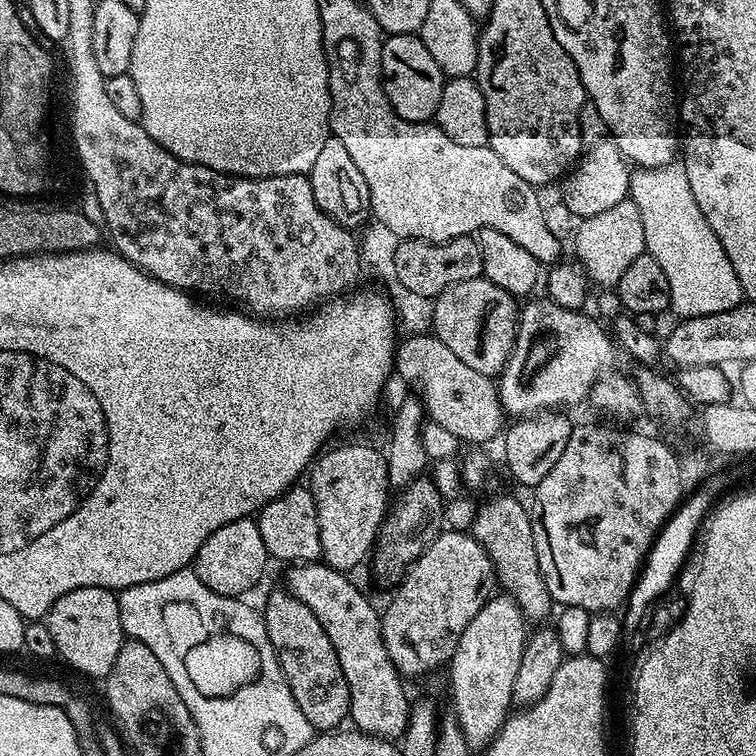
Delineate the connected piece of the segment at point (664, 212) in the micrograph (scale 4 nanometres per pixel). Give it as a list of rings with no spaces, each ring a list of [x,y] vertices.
[[[683,163],[637,167],[629,178],[629,193],[644,219],[645,249],[662,266],[670,282],[670,298],[677,317],[718,314],[723,308],[742,303],[738,278],[732,274],[722,246],[716,243],[714,230],[708,228],[706,214],[698,210],[698,201],[690,194],[690,178],[686,178]]]

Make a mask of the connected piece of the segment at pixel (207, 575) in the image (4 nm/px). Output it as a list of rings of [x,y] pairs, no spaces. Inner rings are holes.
[[[245,518],[224,524],[198,550],[194,561],[194,570],[198,578],[214,594],[222,594],[233,598],[243,597],[264,576],[270,565],[270,557],[266,550],[266,542],[262,542],[262,534],[258,534],[255,519]]]

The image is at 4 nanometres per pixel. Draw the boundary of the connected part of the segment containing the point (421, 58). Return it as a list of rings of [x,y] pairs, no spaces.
[[[419,35],[388,36],[382,46],[380,73],[384,79],[386,98],[402,119],[414,123],[429,123],[435,117],[446,77],[438,62],[434,62],[430,50],[426,50]]]

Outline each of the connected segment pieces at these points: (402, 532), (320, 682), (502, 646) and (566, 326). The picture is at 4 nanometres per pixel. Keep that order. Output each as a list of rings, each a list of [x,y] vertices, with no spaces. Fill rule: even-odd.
[[[417,478],[407,484],[399,493],[400,501],[391,505],[380,526],[370,565],[377,578],[384,584],[399,585],[408,574],[408,569],[416,561],[430,542],[434,542],[442,531],[442,513],[445,501],[440,499],[440,491],[430,478]]]
[[[287,590],[270,593],[262,607],[262,615],[268,641],[276,652],[286,686],[290,686],[290,694],[294,694],[298,710],[306,714],[306,722],[320,734],[339,729],[343,725],[340,723],[349,719],[350,686],[346,674],[342,674],[334,646],[330,646],[330,638],[326,638],[326,630],[322,630],[322,622],[314,618],[310,606],[298,602],[298,598]]]
[[[496,594],[470,618],[470,626],[462,630],[458,646],[447,665],[448,680],[452,683],[452,704],[456,707],[454,719],[459,724],[473,753],[483,753],[502,730],[513,711],[514,681],[518,666],[522,666],[524,644],[530,635],[522,610],[507,594]]]
[[[547,298],[531,300],[519,309],[516,344],[512,356],[505,362],[503,372],[498,376],[501,406],[512,418],[527,418],[545,410],[567,409],[567,404],[585,403],[596,380],[608,368],[606,366],[612,360],[612,348],[614,349],[613,337],[606,331],[605,325],[599,319],[591,320],[587,311],[566,310]]]

